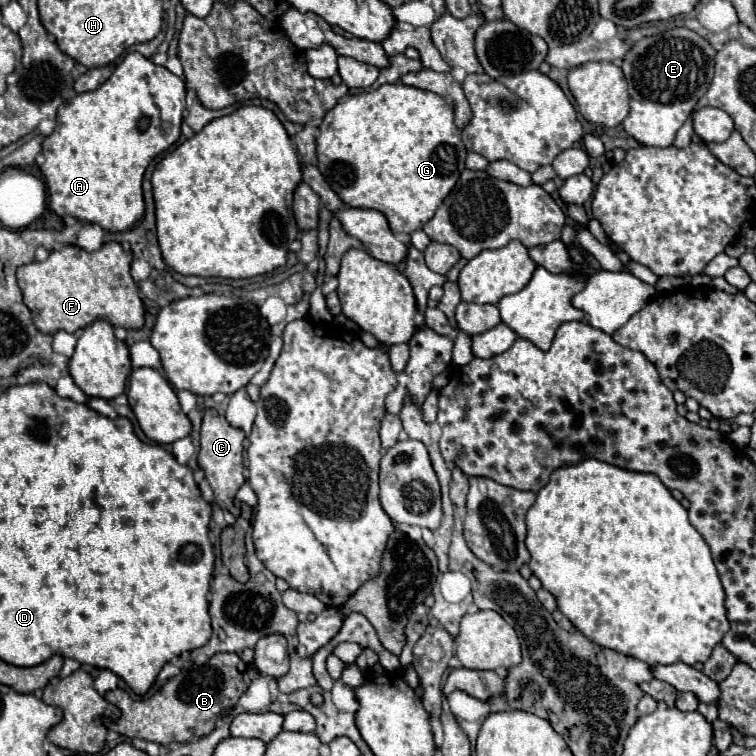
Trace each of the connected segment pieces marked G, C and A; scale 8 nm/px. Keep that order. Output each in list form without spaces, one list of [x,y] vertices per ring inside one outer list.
[[[382,84],[372,92],[344,96],[324,116],[316,152],[330,188],[352,208],[382,212],[396,234],[412,234],[434,216],[458,182],[466,158],[452,108],[438,94],[406,84]]]
[[[208,408],[204,412],[204,420],[202,420],[202,430],[200,430],[200,452],[198,452],[198,464],[200,468],[204,470],[206,474],[206,480],[214,492],[214,502],[222,508],[226,508],[238,488],[246,482],[244,480],[244,464],[242,464],[242,456],[244,456],[244,448],[242,448],[242,442],[244,442],[244,432],[230,426],[226,422],[226,418],[214,410],[214,408]]]
[[[130,52],[126,54],[126,58],[114,68],[112,76],[94,92],[84,92],[78,94],[76,98],[72,98],[68,104],[62,104],[58,108],[58,116],[56,116],[56,130],[44,138],[42,142],[42,154],[44,154],[44,164],[40,166],[42,174],[46,180],[47,197],[50,200],[50,208],[58,214],[58,216],[74,216],[78,220],[90,222],[90,224],[98,224],[102,230],[108,232],[124,232],[130,230],[142,216],[144,216],[144,198],[142,198],[142,176],[144,170],[148,168],[148,164],[162,152],[166,152],[178,138],[180,138],[180,124],[182,124],[182,116],[186,109],[186,84],[182,78],[178,78],[176,74],[172,74],[170,70],[166,70],[164,66],[156,66],[150,58],[142,56],[140,52]]]

